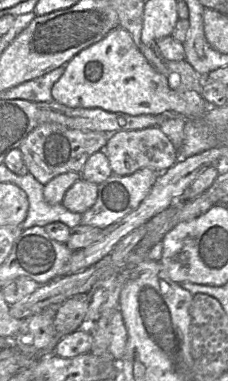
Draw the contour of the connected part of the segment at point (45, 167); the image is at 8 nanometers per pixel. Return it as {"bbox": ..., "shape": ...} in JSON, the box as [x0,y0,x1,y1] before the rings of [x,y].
{"bbox":[19,124,109,185],"shape":[[[43,124],[35,128],[23,141],[19,150],[29,173],[42,185],[68,172],[81,173],[89,157],[101,150],[105,151],[109,135],[104,132],[86,132],[68,129],[61,125]]]}

